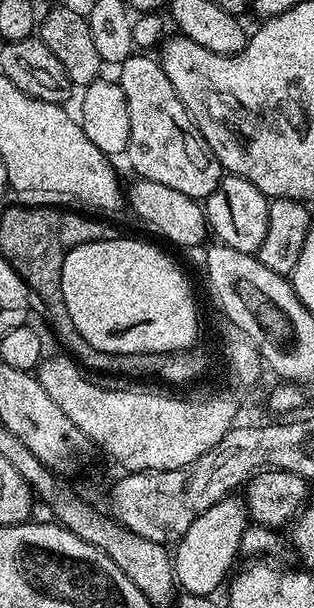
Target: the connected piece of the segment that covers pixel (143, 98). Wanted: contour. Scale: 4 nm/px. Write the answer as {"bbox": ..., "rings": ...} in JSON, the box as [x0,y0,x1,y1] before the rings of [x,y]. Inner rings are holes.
{"bbox":[118,55,222,199],"rings":[[[133,55],[120,62],[118,83],[126,95],[126,111],[130,111],[130,135],[126,160],[132,164],[137,178],[174,187],[182,195],[206,199],[216,190],[222,166],[214,151],[192,122],[182,99],[174,91],[166,71],[155,56]]]}

